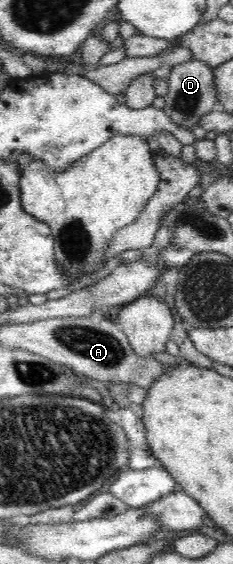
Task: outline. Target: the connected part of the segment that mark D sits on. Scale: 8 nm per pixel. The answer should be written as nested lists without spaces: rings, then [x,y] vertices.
[[[192,58],[191,61],[172,67],[168,77],[168,91],[165,97],[164,110],[167,116],[184,129],[201,123],[200,117],[215,109],[217,92],[215,92],[215,74],[207,62]]]

